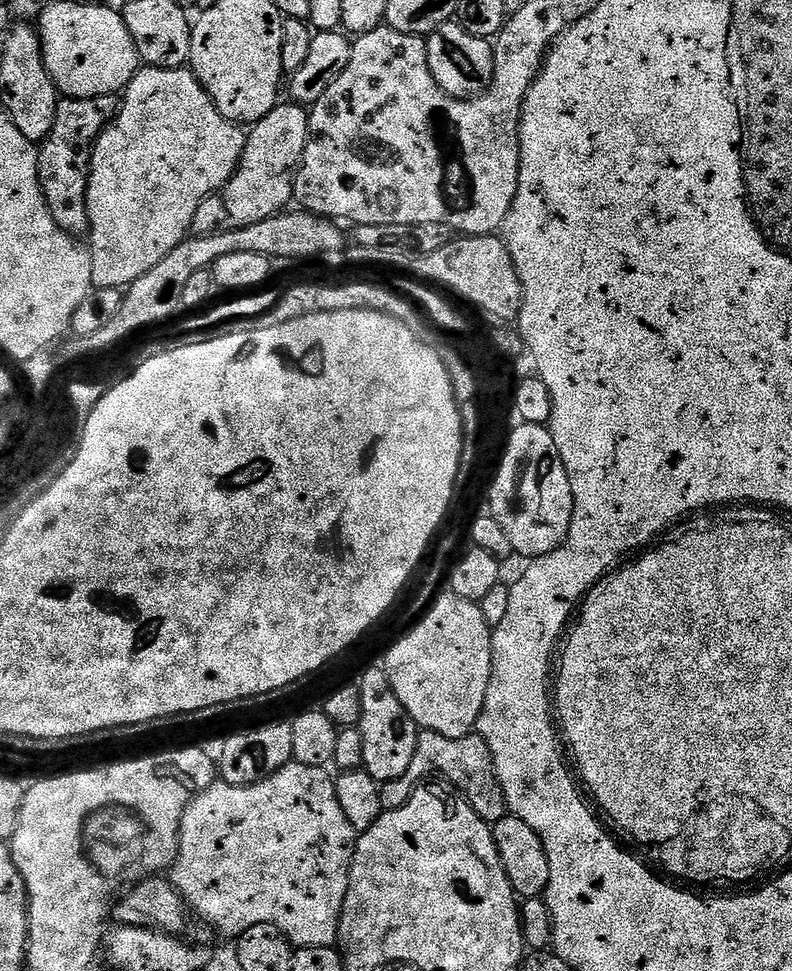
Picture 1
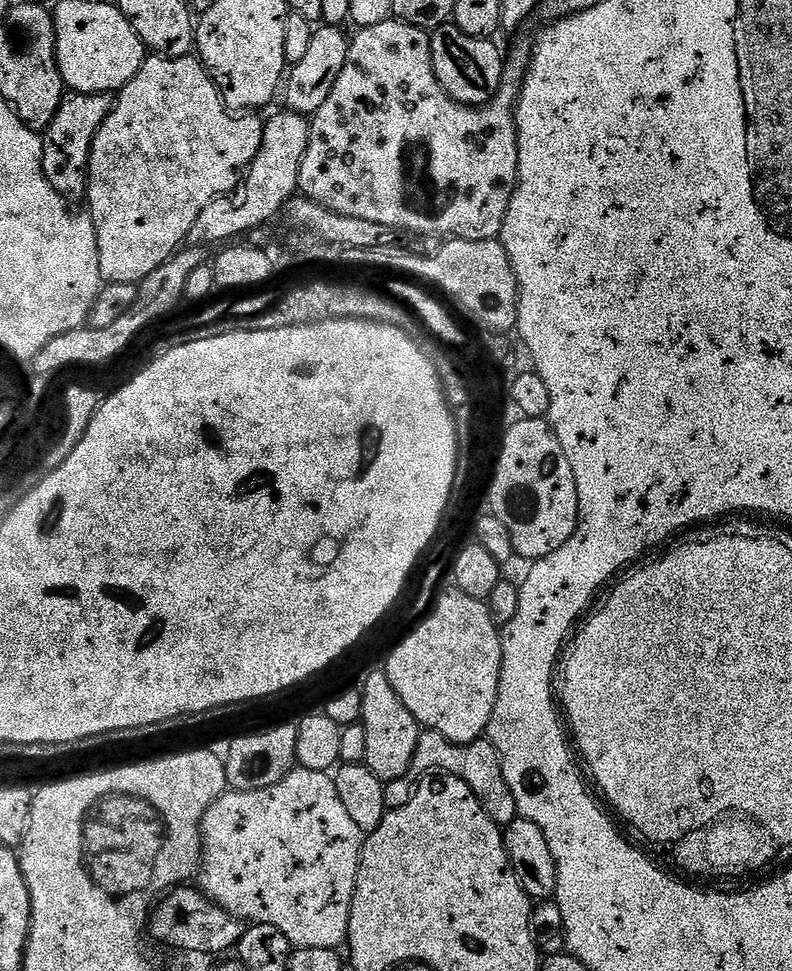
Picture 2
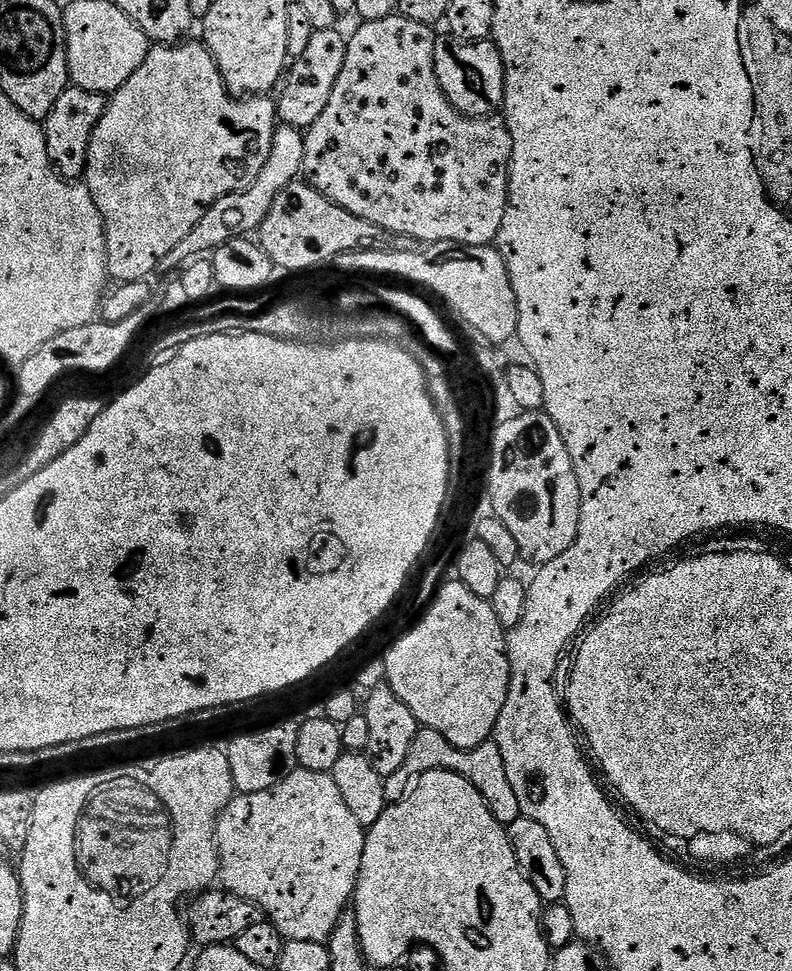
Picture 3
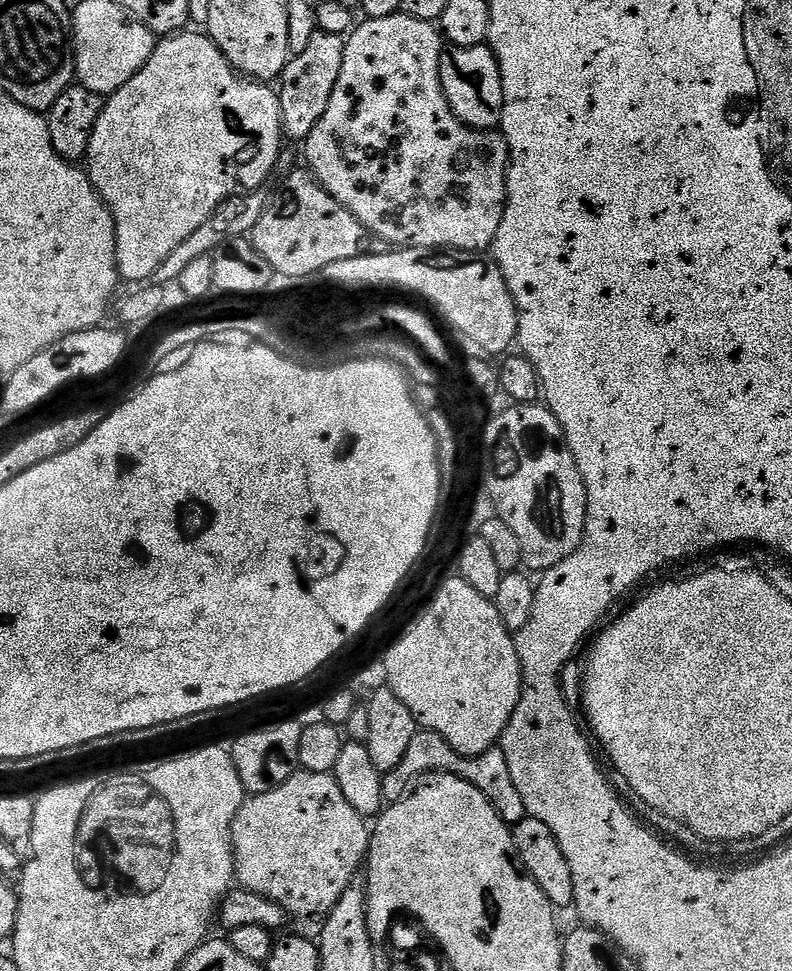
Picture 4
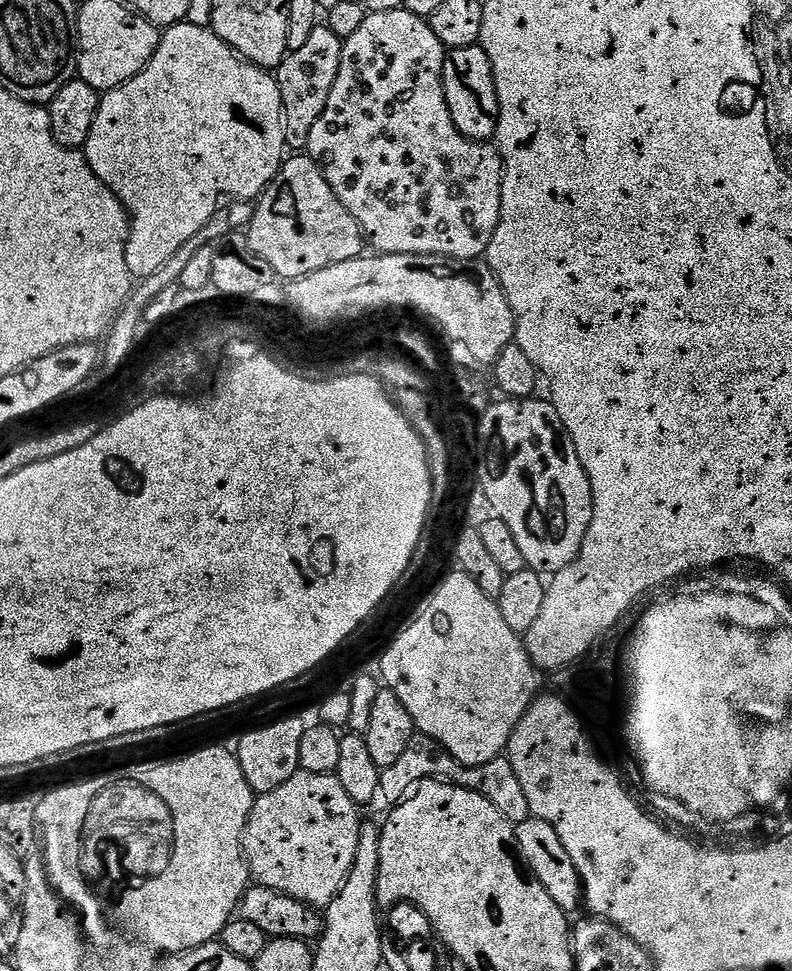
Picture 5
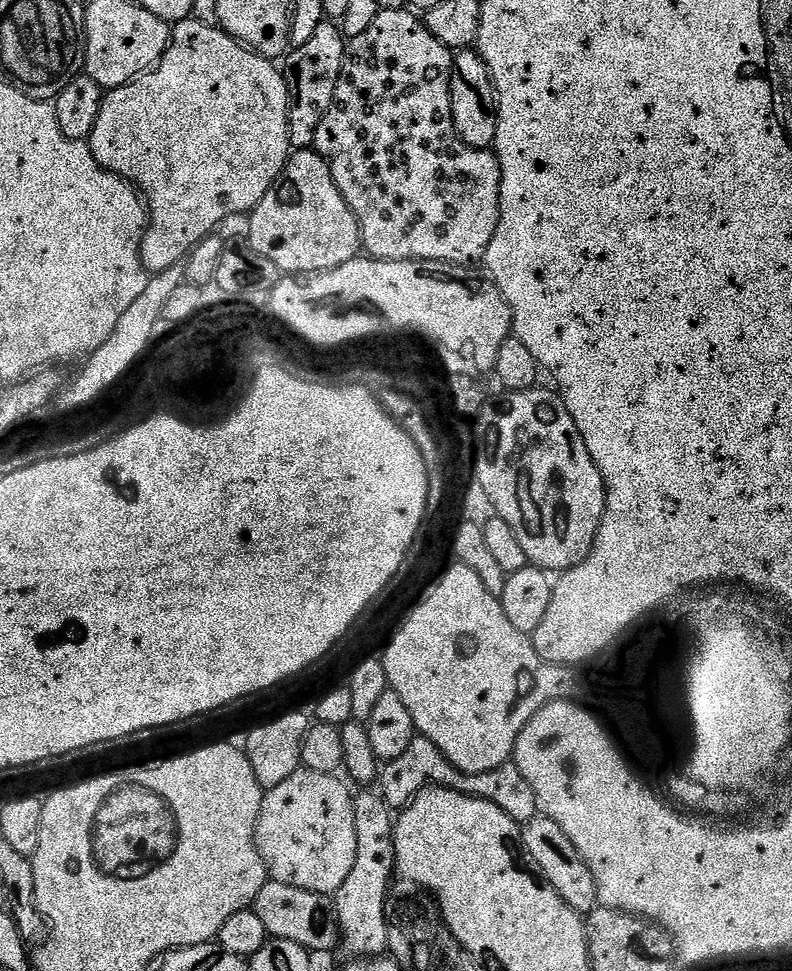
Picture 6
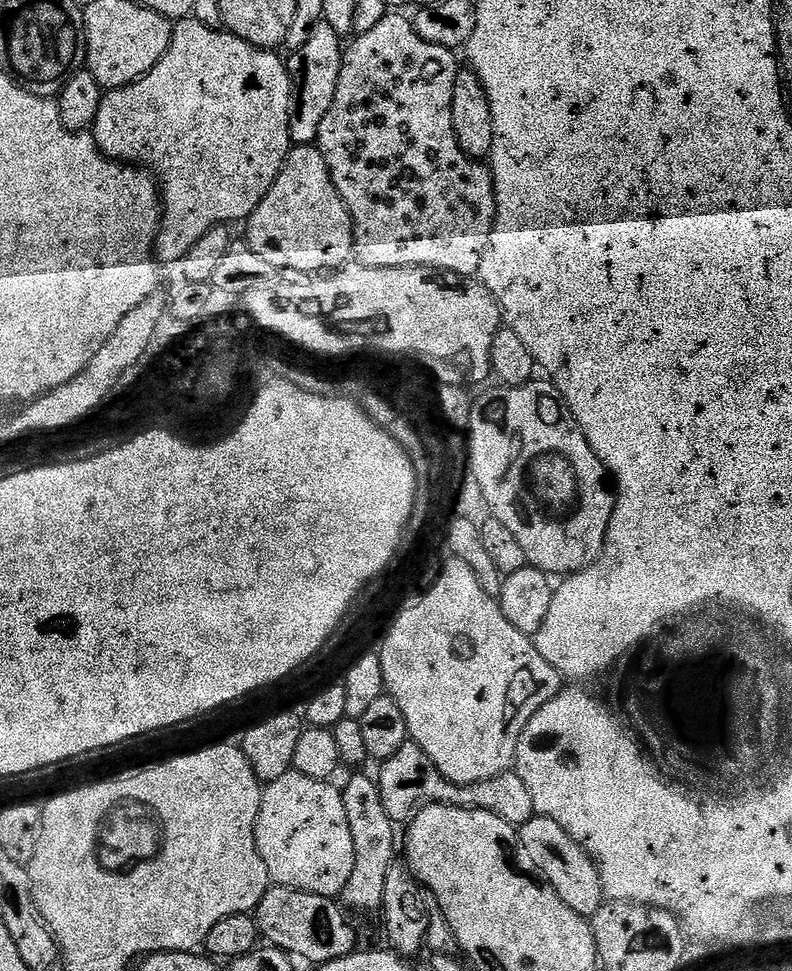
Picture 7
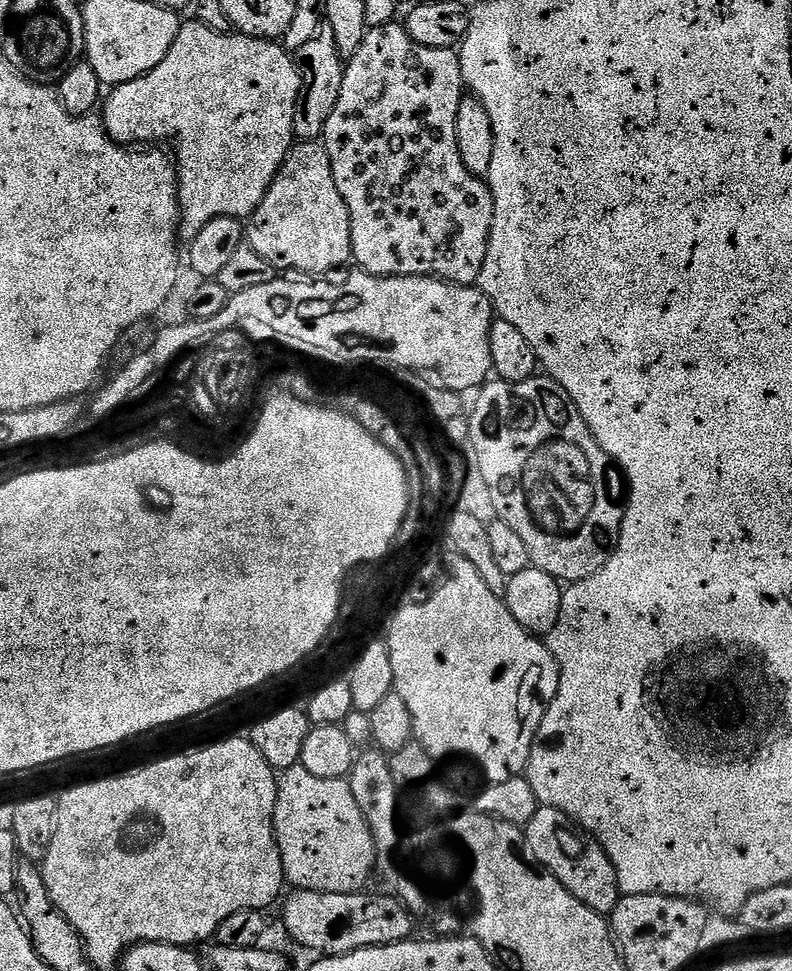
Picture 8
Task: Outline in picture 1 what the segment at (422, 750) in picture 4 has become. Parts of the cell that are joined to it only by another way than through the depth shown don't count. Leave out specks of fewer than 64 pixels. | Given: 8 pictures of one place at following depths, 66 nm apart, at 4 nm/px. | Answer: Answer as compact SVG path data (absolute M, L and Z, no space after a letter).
M421 731L418 746L414 750L414 762L410 762L410 770L402 774L402 778L394 778L394 782L381 784L382 806L385 810L398 810L414 794L421 783L427 781L437 772L453 788L467 796L470 806L488 824L496 824L503 816L509 815L508 803L504 797L502 786L498 782L498 774L494 766L494 758L490 754L490 746L478 734L462 738L446 738L437 732Z

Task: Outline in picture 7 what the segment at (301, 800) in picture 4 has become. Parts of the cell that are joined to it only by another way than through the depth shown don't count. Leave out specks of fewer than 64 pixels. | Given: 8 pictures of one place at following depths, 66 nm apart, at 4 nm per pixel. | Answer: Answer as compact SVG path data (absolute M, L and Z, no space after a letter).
M295 770L282 774L282 778L274 778L267 781L264 788L264 798L262 806L258 814L258 822L256 823L256 845L258 846L262 858L266 862L266 866L270 870L273 881L281 888L293 888L294 890L302 890L310 894L322 894L323 896L339 897L346 890L346 884L350 882L350 874L354 871L356 862L356 854L354 848L354 838L356 833L352 830L352 823L348 817L346 810L346 802L344 801L344 793L339 787L335 788L335 783L319 780L318 778L306 778L306 774Z

